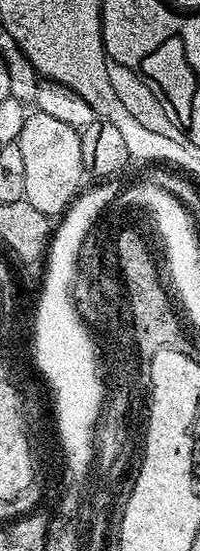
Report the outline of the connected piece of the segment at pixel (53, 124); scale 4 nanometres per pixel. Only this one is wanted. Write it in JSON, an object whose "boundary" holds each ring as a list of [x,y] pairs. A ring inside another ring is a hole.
{"boundary":[[[37,112],[27,113],[17,144],[24,159],[24,200],[32,204],[36,212],[61,215],[79,193],[83,185],[82,178],[84,179],[80,156],[81,139],[79,131],[61,120]]]}

